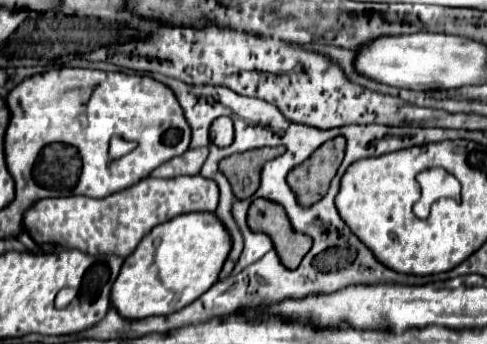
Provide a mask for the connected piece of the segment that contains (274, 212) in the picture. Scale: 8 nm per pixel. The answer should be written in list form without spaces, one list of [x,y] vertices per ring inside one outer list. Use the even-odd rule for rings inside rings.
[[[255,198],[247,212],[247,224],[251,232],[263,232],[271,238],[273,248],[285,268],[295,270],[311,248],[311,238],[293,232],[285,210],[275,202]]]

